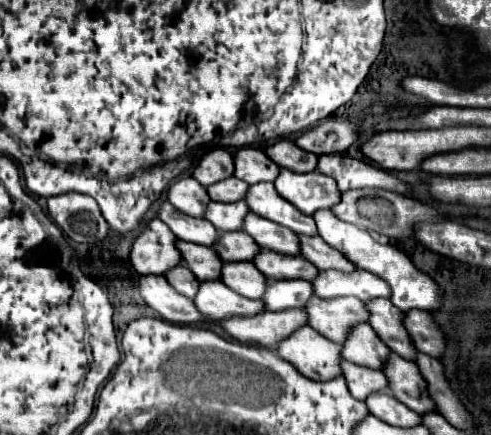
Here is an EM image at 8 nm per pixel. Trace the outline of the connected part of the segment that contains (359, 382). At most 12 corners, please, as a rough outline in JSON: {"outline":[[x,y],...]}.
{"outline":[[343,360],[343,376],[361,402],[389,388],[383,370]]}

